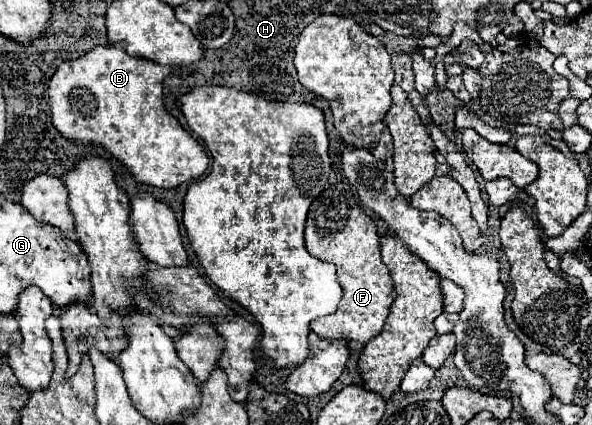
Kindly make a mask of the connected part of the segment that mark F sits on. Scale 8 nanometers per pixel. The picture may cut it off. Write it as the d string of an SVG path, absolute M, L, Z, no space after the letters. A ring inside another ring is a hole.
M342 182L330 184L312 202L306 220L304 238L306 238L306 248L312 256L336 264L338 282L342 286L342 300L338 304L338 310L330 316L316 318L312 322L312 330L318 336L330 340L348 338L366 344L382 330L390 304L394 300L392 298L394 290L392 290L392 280L388 276L388 268L384 268L384 262L380 258L380 240L376 224L368 214L362 212L348 184Z

